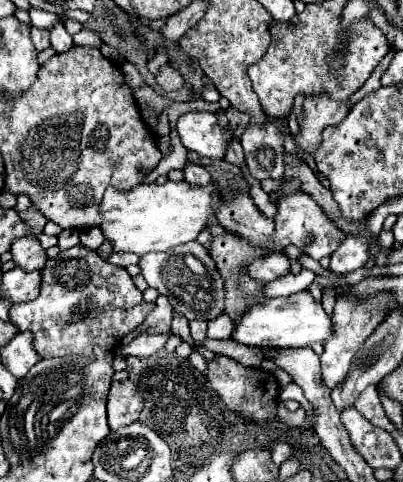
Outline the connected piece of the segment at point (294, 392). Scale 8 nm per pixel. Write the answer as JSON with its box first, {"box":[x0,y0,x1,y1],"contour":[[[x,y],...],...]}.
{"box":[278,382,312,414],"contour":[[[293,382],[286,386],[281,386],[279,389],[278,400],[286,401],[287,398],[293,398],[296,400],[305,410],[306,414],[310,414],[310,412],[312,412],[312,406],[306,400],[302,389]]]}

